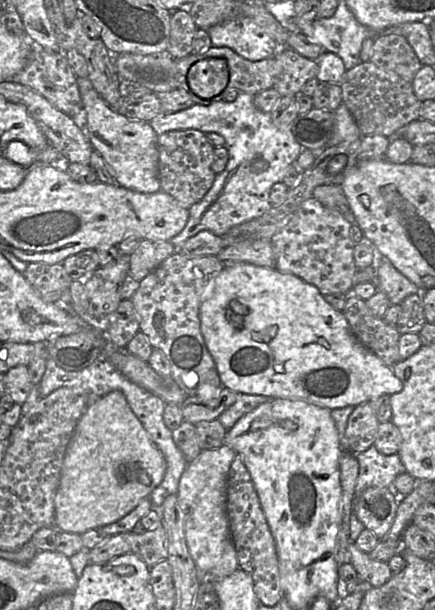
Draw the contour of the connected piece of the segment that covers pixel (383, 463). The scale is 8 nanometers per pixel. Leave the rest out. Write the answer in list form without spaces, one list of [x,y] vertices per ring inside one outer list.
[[[374,445],[355,457],[359,463],[355,496],[368,487],[391,488],[395,478],[405,472],[399,453],[384,455]]]

